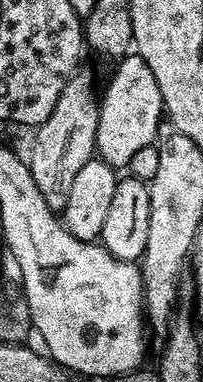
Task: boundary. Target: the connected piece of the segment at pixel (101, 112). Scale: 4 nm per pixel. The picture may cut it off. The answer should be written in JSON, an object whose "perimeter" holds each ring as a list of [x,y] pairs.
{"perimeter":[[[127,54],[117,61],[118,69],[110,80],[110,85],[100,96],[98,110],[98,133],[94,139],[96,152],[101,159],[115,170],[122,170],[129,165],[136,150],[155,143],[164,120],[160,86],[156,86],[156,77],[148,70],[148,62],[137,54]]]}

